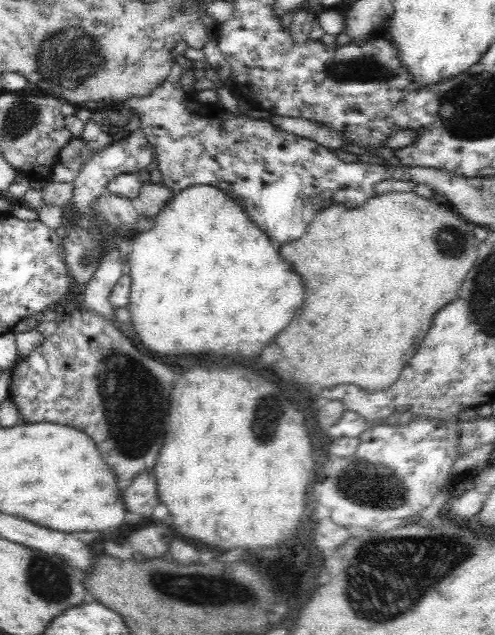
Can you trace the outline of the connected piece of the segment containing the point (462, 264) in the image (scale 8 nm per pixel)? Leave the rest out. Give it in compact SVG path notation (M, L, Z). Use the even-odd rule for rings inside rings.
M415 192L387 193L379 196L372 196L364 205L356 209L348 209L346 206L331 205L320 210L309 222L300 239L278 246L278 255L292 271L300 275L300 280L304 282L304 299L298 308L296 315L274 339L276 349L280 349L280 360L276 360L271 369L282 379L289 379L289 375L294 375L294 383L302 387L318 386L322 390L343 388L347 385L358 387L366 392L388 391L392 385L396 384L404 367L415 357L422 345L421 341L427 336L432 325L434 313L438 313L444 305L456 299L456 293L460 291L464 279L473 268L477 258L478 240L473 233L474 226L466 223L459 216L456 216L453 209L444 204L432 204L423 199Z

